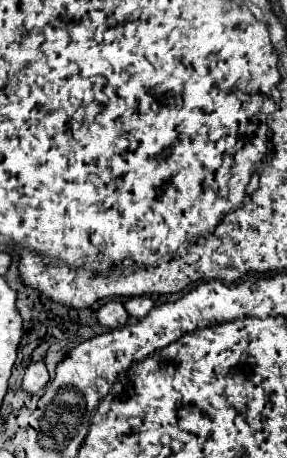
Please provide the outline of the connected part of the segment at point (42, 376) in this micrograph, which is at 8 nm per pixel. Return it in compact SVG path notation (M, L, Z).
M36 361L36 363L30 363L26 367L26 373L24 373L24 383L22 387L30 393L36 393L40 389L44 389L44 385L48 383L48 371L46 371L46 365L44 361Z

